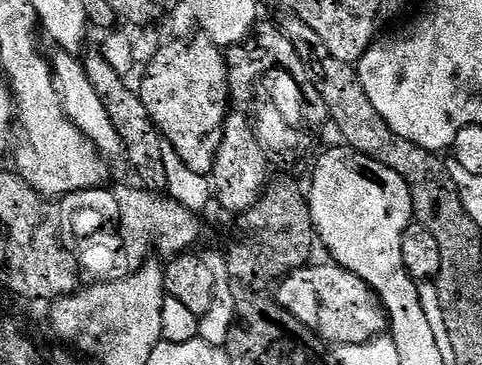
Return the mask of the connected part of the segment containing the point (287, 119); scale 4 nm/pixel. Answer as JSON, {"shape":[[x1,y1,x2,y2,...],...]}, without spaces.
{"shape":[[279,25,255,27,247,40,227,47,228,93,235,109,245,114,262,144,265,154,280,154,284,162,292,162,299,150,312,142,316,129,329,121,328,109,318,96,318,88,310,80,294,44]]}

